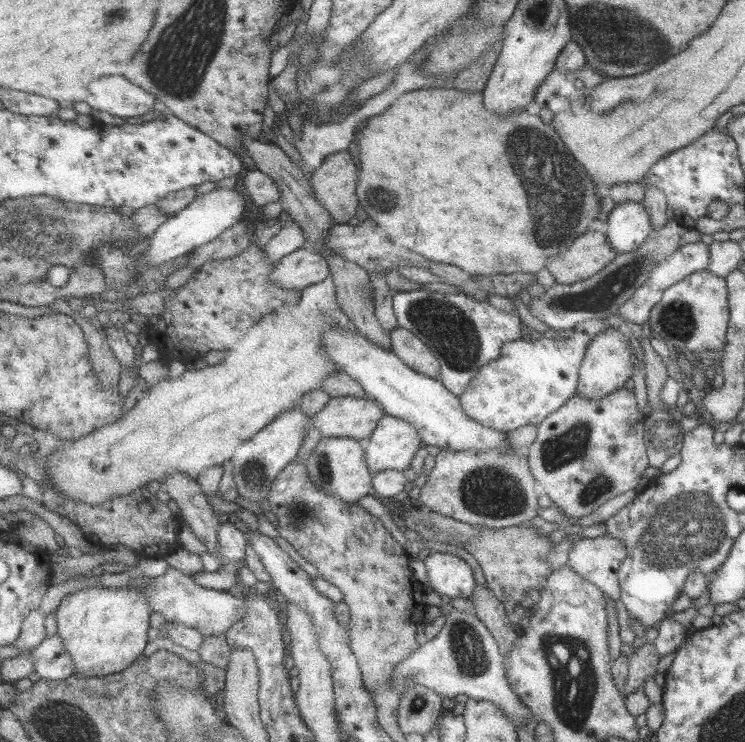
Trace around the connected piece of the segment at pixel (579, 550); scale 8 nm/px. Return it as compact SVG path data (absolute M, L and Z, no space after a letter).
M607 535L594 538L577 536L569 550L567 565L601 593L615 600L621 595L615 574L625 557L625 545L616 538Z

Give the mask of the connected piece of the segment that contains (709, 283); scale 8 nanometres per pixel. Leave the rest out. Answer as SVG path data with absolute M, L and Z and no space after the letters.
M707 269L688 274L663 289L661 300L651 308L648 324L652 335L660 338L672 349L715 350L725 346L725 334L729 324L729 308L724 278L711 274Z

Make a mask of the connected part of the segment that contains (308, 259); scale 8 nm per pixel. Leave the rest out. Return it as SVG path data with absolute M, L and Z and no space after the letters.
M305 246L283 257L272 273L274 283L280 287L300 292L311 284L329 278L330 264L325 255Z

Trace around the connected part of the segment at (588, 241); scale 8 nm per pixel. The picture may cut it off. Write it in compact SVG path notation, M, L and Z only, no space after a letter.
M585 231L574 238L567 250L546 258L545 268L559 284L573 284L597 274L616 252L600 231Z

